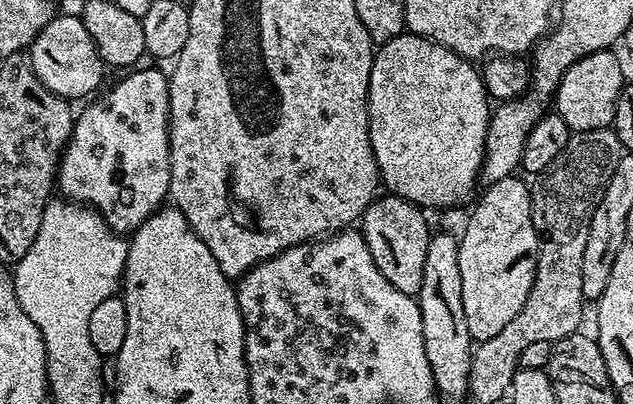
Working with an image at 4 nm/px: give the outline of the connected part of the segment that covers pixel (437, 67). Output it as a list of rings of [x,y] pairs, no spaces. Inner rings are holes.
[[[406,32],[395,36],[389,42],[380,43],[379,49],[374,53],[371,80],[369,81],[369,131],[371,132],[371,148],[375,152],[375,160],[381,173],[384,189],[389,189],[386,191],[392,197],[413,202],[416,206],[422,208],[430,208],[429,206],[457,206],[460,202],[467,201],[469,197],[472,199],[479,186],[490,113],[491,99],[489,93],[485,91],[480,69],[470,59],[459,57],[458,54],[451,52],[443,44],[433,42],[431,39],[424,38],[418,34]]]

